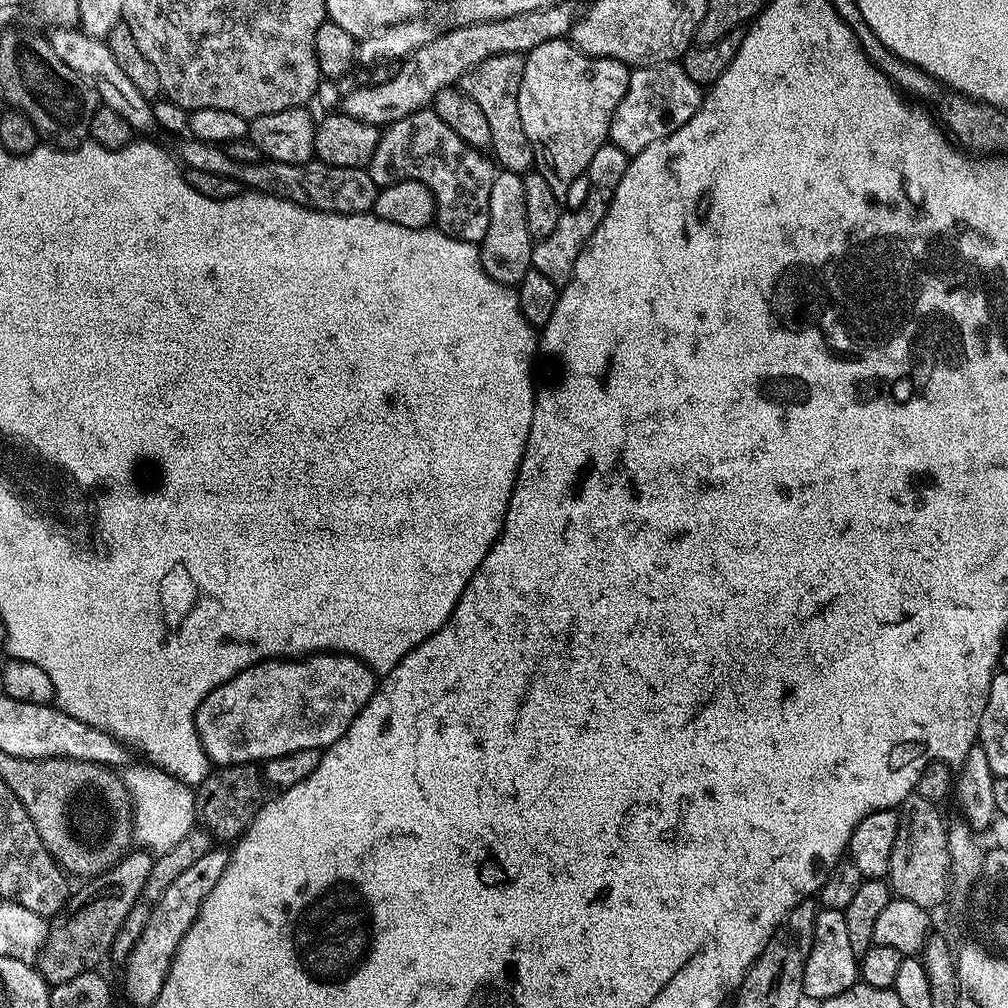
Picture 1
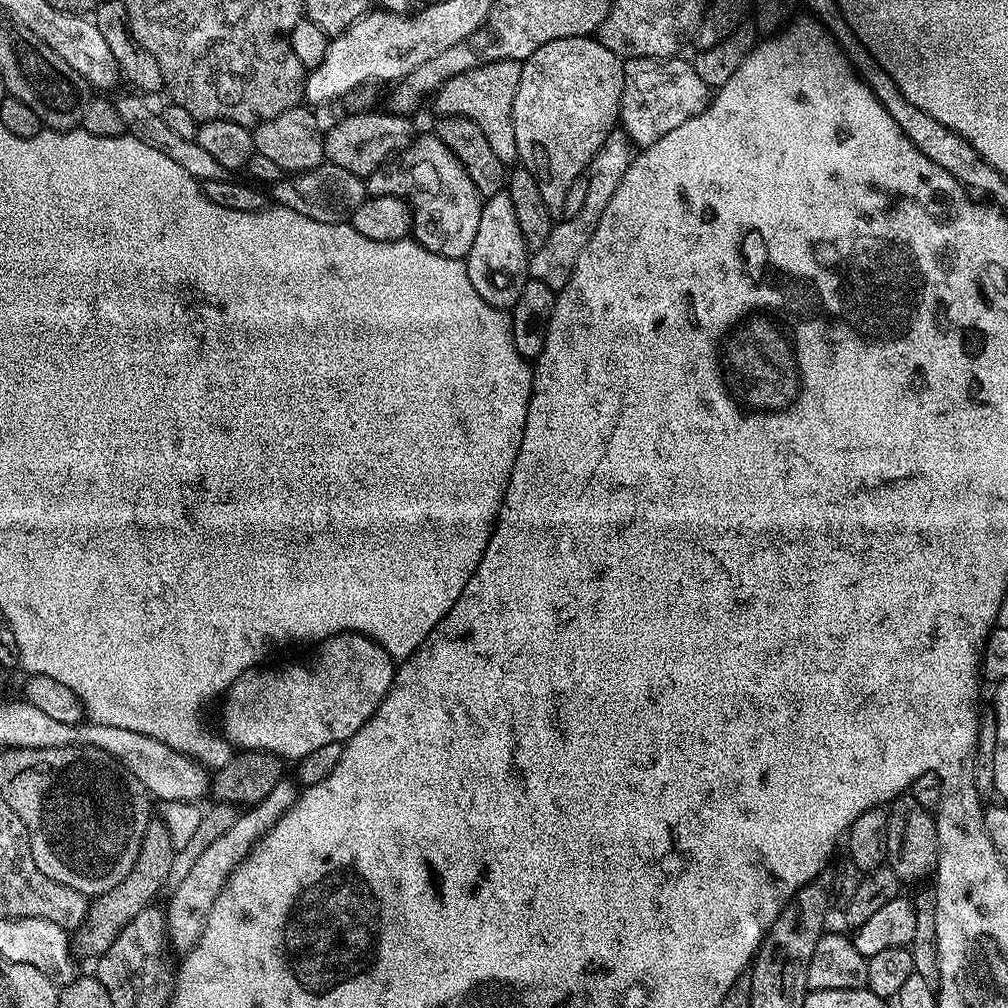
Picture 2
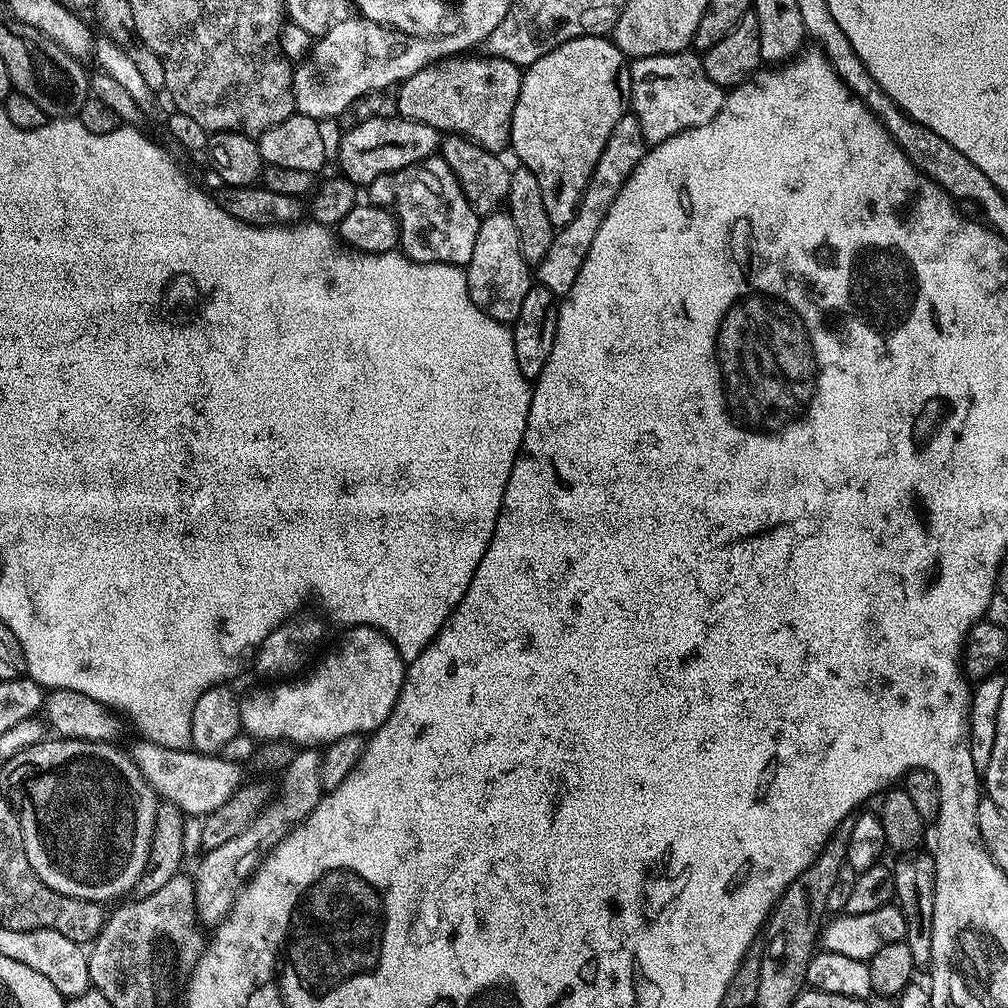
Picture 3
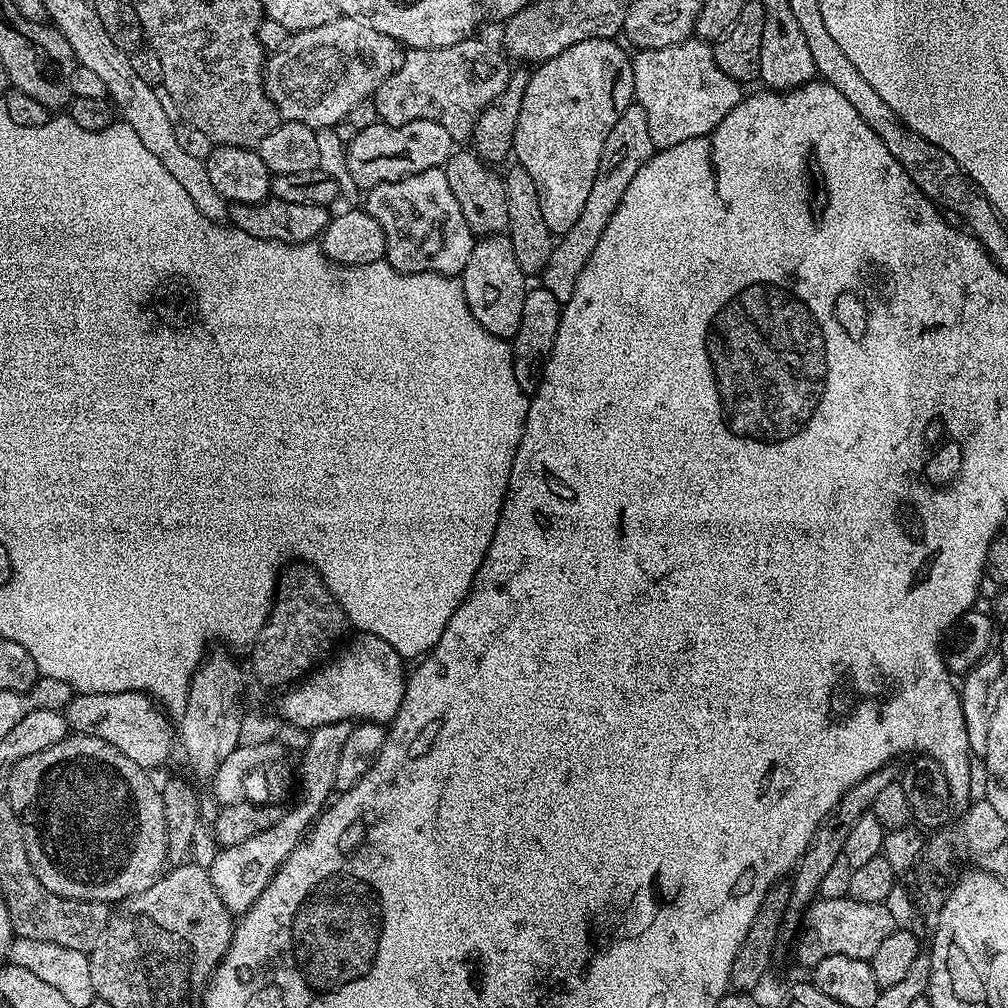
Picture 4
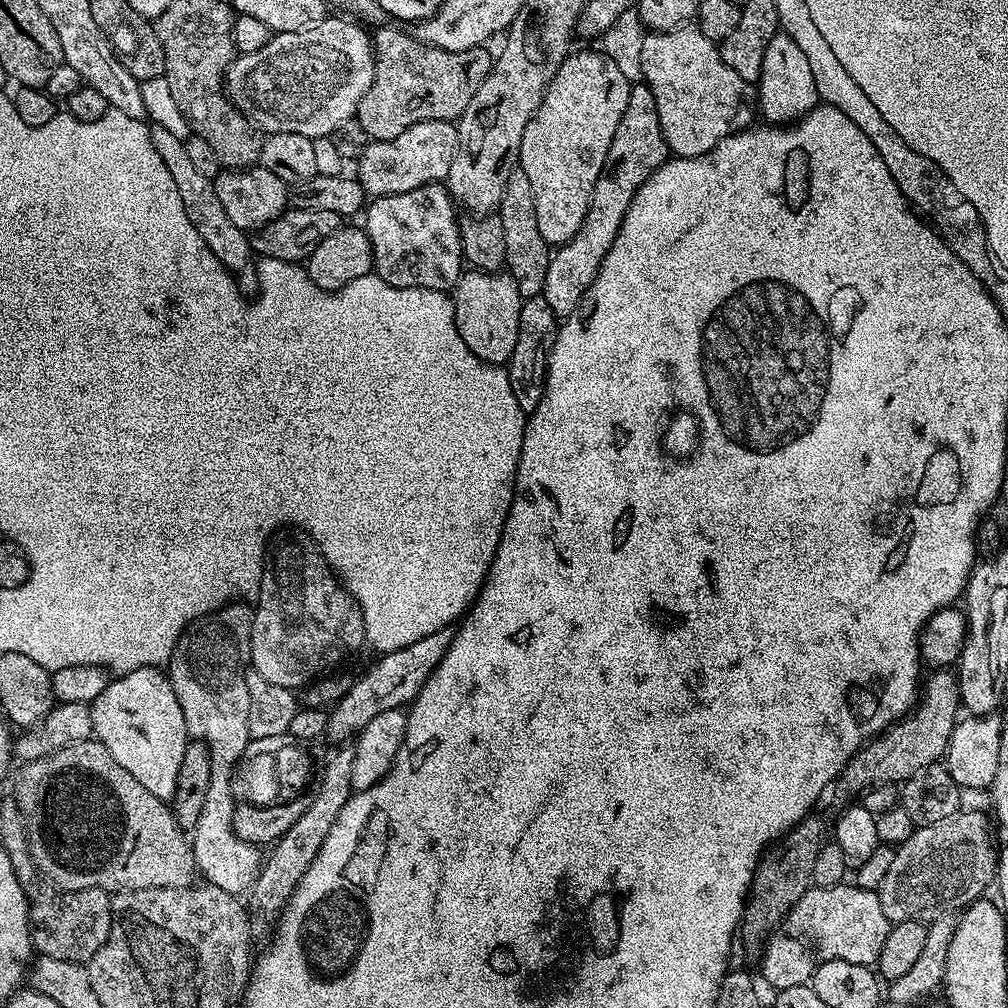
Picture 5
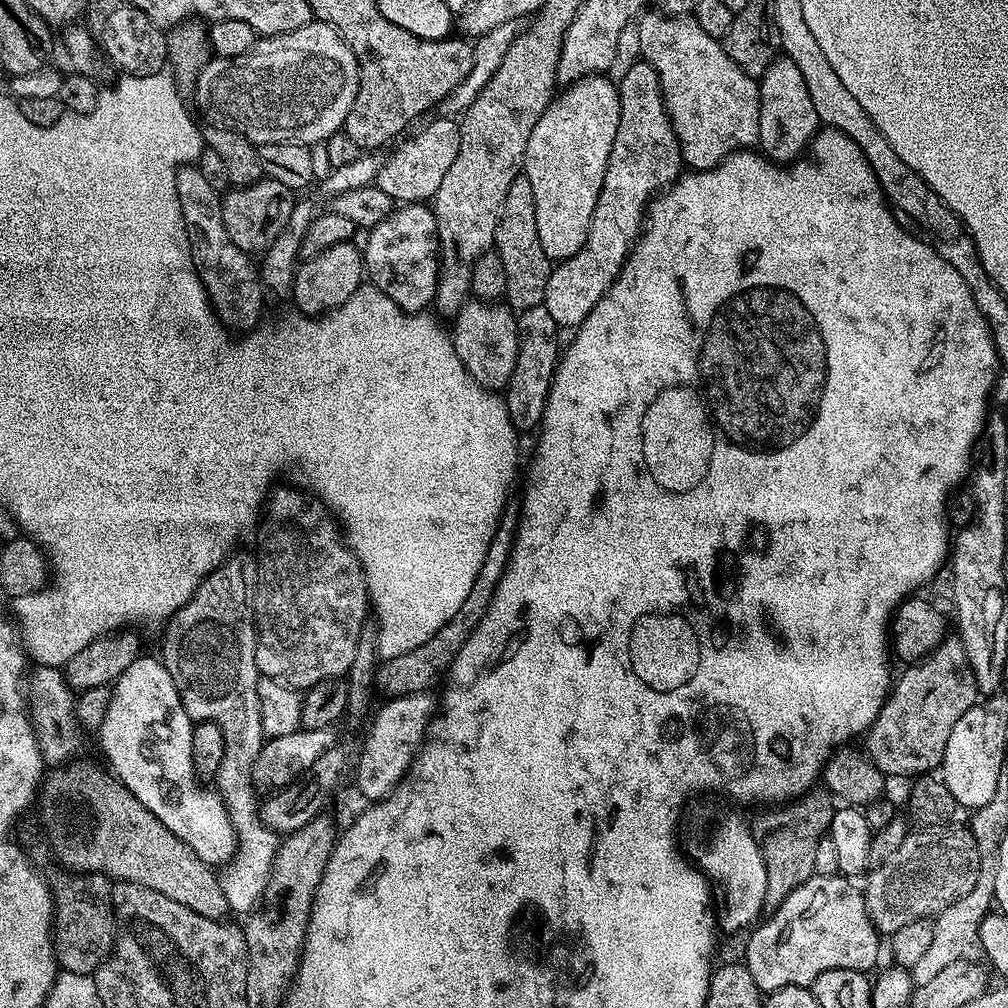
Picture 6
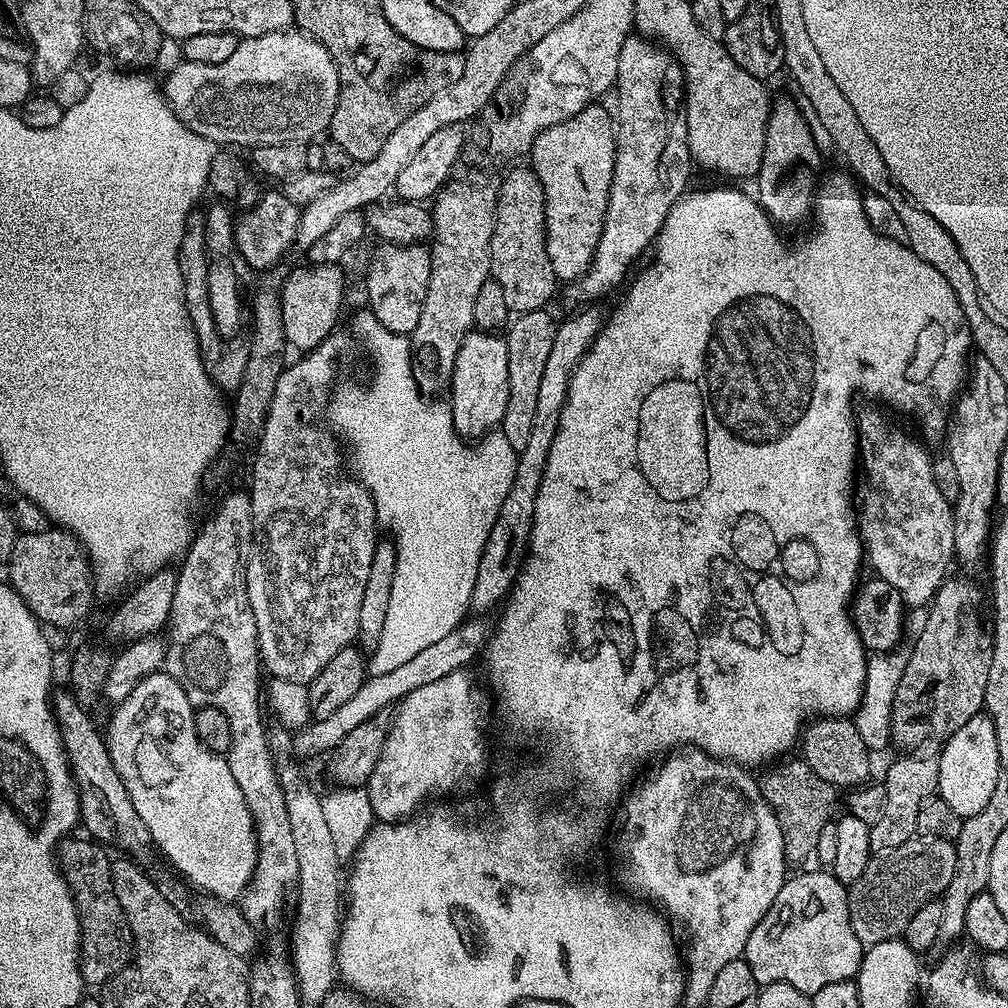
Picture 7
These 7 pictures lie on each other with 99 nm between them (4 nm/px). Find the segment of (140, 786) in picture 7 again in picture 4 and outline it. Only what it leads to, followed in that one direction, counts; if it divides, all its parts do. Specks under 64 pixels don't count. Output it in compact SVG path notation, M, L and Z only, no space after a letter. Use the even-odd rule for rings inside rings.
M81 692L73 695L71 702L62 711L64 720L73 733L110 742L110 746L122 750L130 762L145 770L153 770L159 764L166 763L172 752L172 744L174 748L173 721L145 692Z

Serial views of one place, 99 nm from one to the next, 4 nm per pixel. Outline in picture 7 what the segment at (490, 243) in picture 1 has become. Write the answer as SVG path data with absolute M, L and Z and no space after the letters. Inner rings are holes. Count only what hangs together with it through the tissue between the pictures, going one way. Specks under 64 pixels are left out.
M483 330L469 332L462 346L458 346L451 392L450 407L457 436L483 438L499 425L506 414L506 402L510 402L510 354L506 354L503 335L489 334Z

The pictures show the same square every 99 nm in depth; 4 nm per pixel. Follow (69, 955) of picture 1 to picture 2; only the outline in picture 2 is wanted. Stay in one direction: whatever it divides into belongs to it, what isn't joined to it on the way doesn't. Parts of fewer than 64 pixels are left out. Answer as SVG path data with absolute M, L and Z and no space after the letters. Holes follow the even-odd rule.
M149 819L146 834L142 838L142 846L138 850L138 858L134 862L130 874L126 874L126 878L122 878L122 882L118 882L118 886L114 886L114 890L106 890L101 896L91 897L84 921L71 933L70 949L73 957L79 958L81 961L84 959L92 962L102 954L106 954L106 950L110 950L110 946L114 946L114 938L118 938L118 934L122 934L124 927L140 911L149 907L155 901L152 899L162 892L166 874L170 874L170 862L173 855L174 849L170 842L170 834L166 830L163 820Z

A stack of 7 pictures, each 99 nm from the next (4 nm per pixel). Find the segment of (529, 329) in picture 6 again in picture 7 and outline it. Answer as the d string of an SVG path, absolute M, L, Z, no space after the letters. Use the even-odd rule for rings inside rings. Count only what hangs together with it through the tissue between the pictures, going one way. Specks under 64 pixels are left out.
M548 310L538 312L521 312L507 325L504 341L506 354L510 354L510 402L506 402L506 414L498 425L506 442L514 448L517 454L526 446L534 426L534 409L538 407L538 390L540 389L542 373L554 347L554 334L558 324Z

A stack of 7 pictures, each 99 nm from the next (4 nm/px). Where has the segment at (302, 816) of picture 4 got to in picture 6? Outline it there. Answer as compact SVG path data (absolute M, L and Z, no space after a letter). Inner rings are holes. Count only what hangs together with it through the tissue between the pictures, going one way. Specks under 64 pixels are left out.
M509 502L500 516L496 533L490 542L490 550L486 550L486 558L482 558L482 570L478 570L478 578L474 578L474 586L470 586L470 594L466 594L466 602L458 606L458 614L454 614L454 618L450 618L450 622L446 622L446 626L442 626L442 630L438 630L434 638L422 642L422 646L393 660L383 661L376 673L374 684L377 689L388 688L389 697L409 696L415 692L428 692L436 683L437 685L441 683L442 677L451 668L458 650L466 646L466 638L470 638L478 622L482 622L482 614L486 614L490 606L490 598L494 598L494 590L498 590L498 582L502 582L502 574L510 562L510 554L516 541L516 527L520 522L519 507Z

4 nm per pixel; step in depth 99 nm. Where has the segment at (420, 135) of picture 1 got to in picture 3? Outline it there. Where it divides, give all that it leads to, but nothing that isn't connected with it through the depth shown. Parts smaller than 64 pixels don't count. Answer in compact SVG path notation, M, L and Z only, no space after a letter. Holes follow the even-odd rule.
M433 154L397 172L382 174L382 178L374 178L374 182L367 185L366 192L371 203L391 209L394 213L400 225L398 248L405 256L423 264L468 265L470 254L474 254L474 238L478 238L481 217L477 216L476 211L470 206L458 178L454 178L454 170L450 170L443 156Z

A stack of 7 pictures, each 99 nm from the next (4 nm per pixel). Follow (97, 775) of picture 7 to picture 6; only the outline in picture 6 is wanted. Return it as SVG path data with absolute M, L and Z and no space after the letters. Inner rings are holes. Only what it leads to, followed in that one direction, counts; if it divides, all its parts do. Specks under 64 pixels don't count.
M45 664L33 667L26 680L28 714L32 717L32 728L36 731L36 744L44 755L45 765L64 766L84 748L86 733L76 717L76 696L74 689L60 668ZM32 676L32 677L31 677Z

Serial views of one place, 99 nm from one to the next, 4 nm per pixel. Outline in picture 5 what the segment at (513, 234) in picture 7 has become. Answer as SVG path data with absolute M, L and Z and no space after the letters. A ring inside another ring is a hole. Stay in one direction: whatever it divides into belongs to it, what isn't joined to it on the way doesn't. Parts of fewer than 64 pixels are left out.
M522 171L510 174L506 190L502 190L498 215L502 222L502 234L506 234L504 263L509 276L514 278L521 297L538 296L543 293L548 269L550 246L538 234L538 218L534 214L534 190L530 190L530 178Z

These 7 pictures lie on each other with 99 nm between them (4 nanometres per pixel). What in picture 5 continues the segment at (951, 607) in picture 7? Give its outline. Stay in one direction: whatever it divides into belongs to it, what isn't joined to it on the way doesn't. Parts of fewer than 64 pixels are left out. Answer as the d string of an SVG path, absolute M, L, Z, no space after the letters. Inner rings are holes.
M936 670L931 675L929 680L927 677L923 681L922 691L912 711L854 753L848 759L848 765L832 781L830 797L836 810L849 807L875 785L903 785L910 774L937 763L947 753L948 742L962 712L960 681L957 673L952 670Z

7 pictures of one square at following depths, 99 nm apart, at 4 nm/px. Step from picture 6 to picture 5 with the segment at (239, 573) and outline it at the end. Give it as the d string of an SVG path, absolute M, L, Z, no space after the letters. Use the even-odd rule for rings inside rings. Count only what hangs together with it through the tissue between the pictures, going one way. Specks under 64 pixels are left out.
M244 602L226 604L212 615L189 624L166 665L166 675L178 698L178 706L182 706L189 737L202 741L210 750L210 787L190 836L196 870L207 883L233 894L247 893L262 867L261 849L242 842L232 825L238 803L231 792L232 773L250 739L246 674L252 658L252 612L246 605Z

